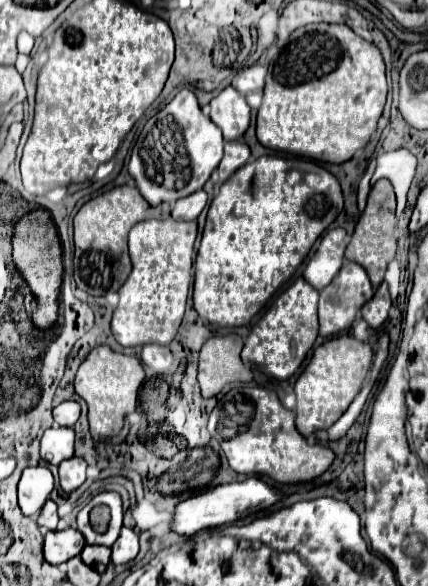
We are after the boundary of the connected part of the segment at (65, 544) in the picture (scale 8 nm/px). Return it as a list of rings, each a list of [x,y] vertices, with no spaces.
[[[65,529],[65,531],[49,531],[45,535],[45,559],[51,565],[59,565],[69,561],[71,557],[77,557],[85,547],[85,539],[77,529]]]

